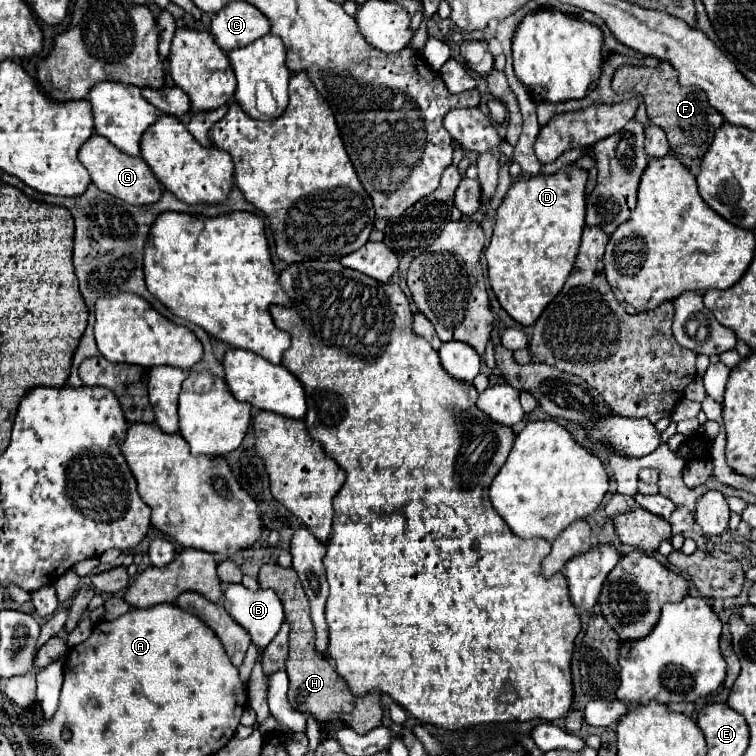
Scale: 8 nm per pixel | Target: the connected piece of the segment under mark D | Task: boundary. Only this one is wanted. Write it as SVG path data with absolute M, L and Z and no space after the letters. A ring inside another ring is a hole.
M566 164L556 174L548 176L538 174L530 178L520 178L510 186L508 194L504 196L502 204L496 210L494 234L488 248L484 250L488 264L488 280L500 306L522 326L532 326L536 322L536 318L550 304L550 300L562 290L562 284L566 282L566 276L572 270L584 228L586 180L588 170L578 168L576 164Z

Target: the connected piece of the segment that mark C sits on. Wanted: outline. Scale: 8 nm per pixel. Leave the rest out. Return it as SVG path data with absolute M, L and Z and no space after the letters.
M230 2L220 12L214 14L210 34L214 42L224 50L230 52L234 48L248 46L250 42L258 40L260 36L270 32L270 22L258 8L248 2Z

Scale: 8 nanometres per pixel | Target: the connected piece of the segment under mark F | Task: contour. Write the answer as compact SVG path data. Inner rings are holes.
M658 62L654 68L648 66L622 66L612 76L612 88L616 92L640 92L644 96L644 104L648 110L648 118L652 124L660 126L670 142L670 148L682 156L702 158L712 144L714 130L724 122L722 114L710 106L704 90L696 90L692 86L680 86L678 72L670 62Z

